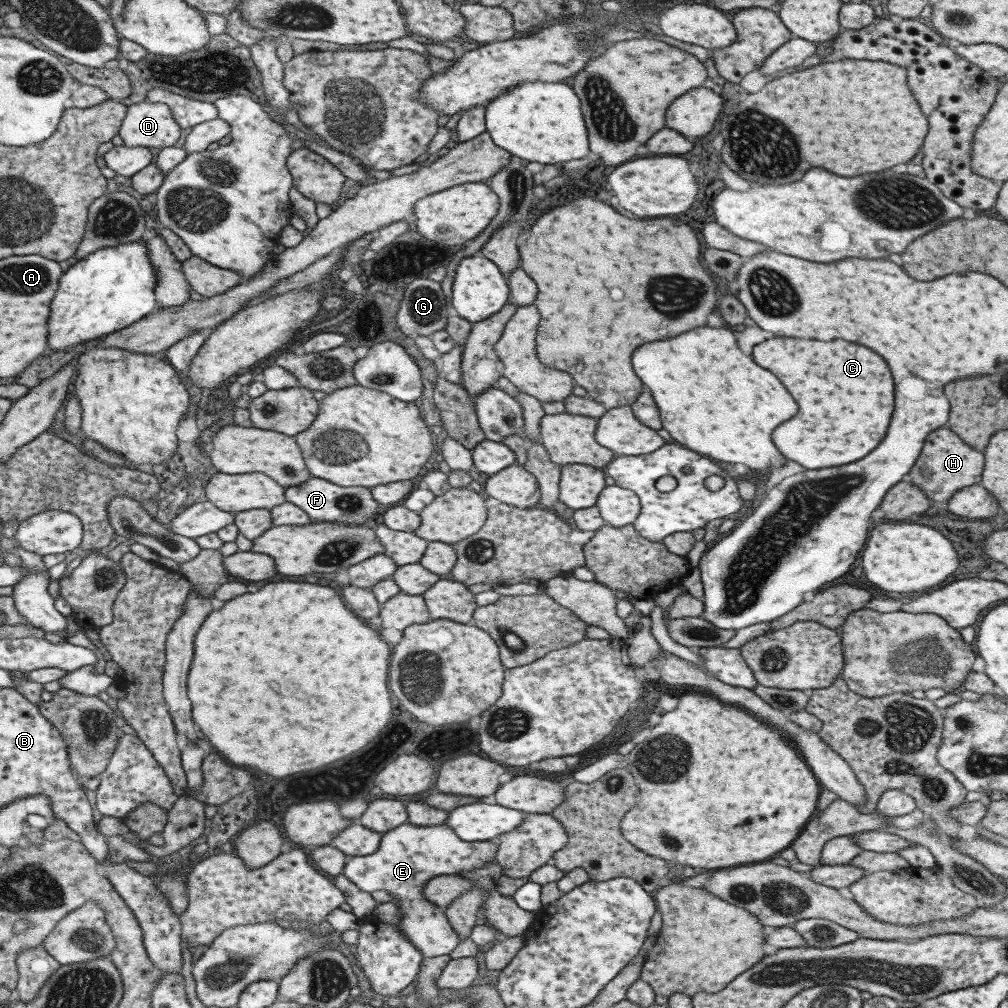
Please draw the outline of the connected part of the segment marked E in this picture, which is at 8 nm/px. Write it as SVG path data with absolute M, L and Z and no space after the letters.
M406 822L384 832L375 852L365 856L352 856L346 859L341 874L355 884L362 892L385 890L398 899L396 902L401 920L395 925L399 931L419 949L423 958L449 954L457 944L459 935L446 919L444 908L435 906L421 897L423 883L437 875L457 875L467 869L485 867L485 863L495 860L497 846L494 841L465 842L459 840L451 828L439 826L413 826Z

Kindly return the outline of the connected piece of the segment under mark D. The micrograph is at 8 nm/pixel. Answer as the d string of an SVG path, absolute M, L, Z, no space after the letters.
M138 102L127 106L118 135L128 148L167 148L174 145L181 128L163 103Z

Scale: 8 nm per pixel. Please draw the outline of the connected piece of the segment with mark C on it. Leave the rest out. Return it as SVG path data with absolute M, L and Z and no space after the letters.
M769 338L753 346L753 360L759 362L761 368L769 370L779 378L779 382L787 388L787 392L797 402L797 414L787 422L779 424L771 432L771 440L775 448L789 460L805 466L807 470L841 466L847 462L855 462L871 452L879 440L885 436L889 416L893 410L893 382L887 364L881 356L863 348L859 344L851 344L845 340L795 340L795 338Z

